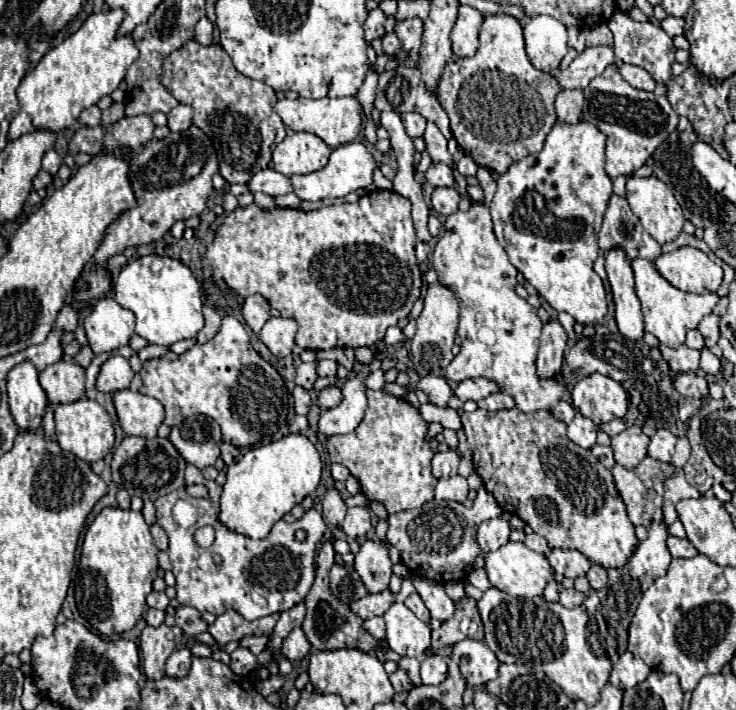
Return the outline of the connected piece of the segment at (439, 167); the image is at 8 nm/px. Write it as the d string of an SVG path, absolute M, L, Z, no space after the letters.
M431 163L431 167L425 173L427 181L435 187L455 187L455 179L453 179L453 171L449 165L445 163Z

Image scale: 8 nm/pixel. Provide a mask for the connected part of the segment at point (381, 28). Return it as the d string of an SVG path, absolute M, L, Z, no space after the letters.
M377 7L373 11L369 11L369 17L365 21L365 41L371 43L377 37L385 35L385 13Z

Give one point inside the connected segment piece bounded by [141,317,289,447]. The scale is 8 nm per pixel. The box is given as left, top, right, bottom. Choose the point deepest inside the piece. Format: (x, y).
(225, 378)

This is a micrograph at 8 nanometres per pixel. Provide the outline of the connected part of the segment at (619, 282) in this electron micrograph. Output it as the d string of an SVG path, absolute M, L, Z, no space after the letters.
M613 247L603 253L605 269L613 289L615 301L615 321L623 337L637 341L643 337L643 315L641 305L637 303L637 295L633 291L633 269L621 247Z

